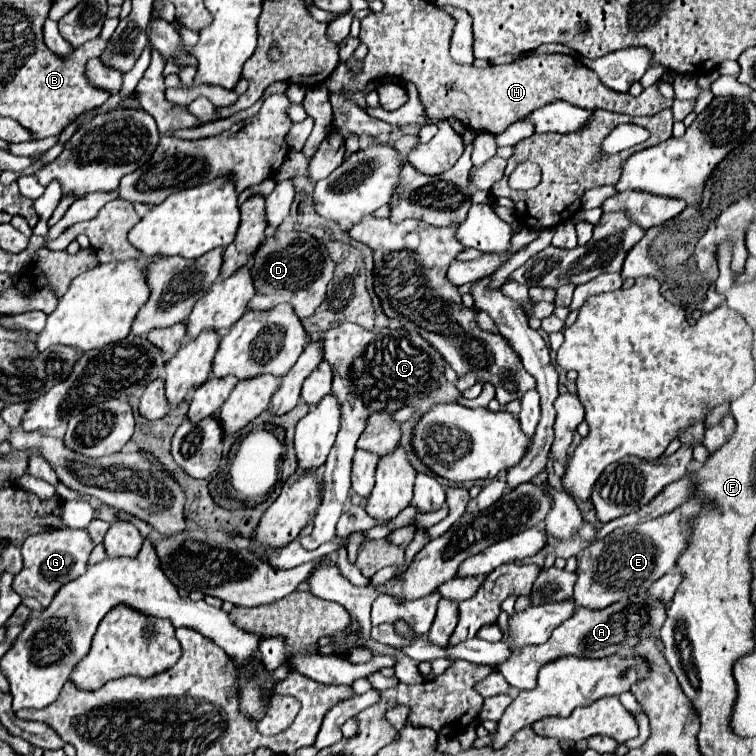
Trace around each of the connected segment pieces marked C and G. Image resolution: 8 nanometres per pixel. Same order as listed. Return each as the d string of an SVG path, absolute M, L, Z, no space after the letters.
M345 322L327 332L309 334L309 340L323 342L323 360L333 368L331 394L337 396L337 402L341 404L341 426L325 462L321 504L313 520L313 532L305 538L299 538L305 550L315 550L335 536L335 524L351 490L351 458L357 440L365 430L367 418L373 412L395 412L411 402L425 398L431 390L437 388L437 382L443 376L443 366L447 362L433 346L427 344L425 338L419 334L407 334L405 330L383 328L369 332L357 324Z
M65 528L65 530L49 530L49 532L39 532L29 536L21 546L23 570L13 578L13 590L21 598L31 596L39 600L41 606L47 608L63 584L79 578L87 570L87 560L93 548L95 546L85 530Z

